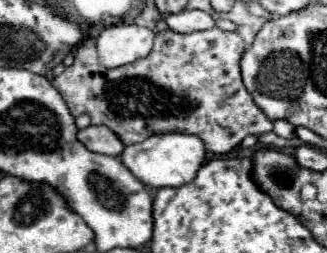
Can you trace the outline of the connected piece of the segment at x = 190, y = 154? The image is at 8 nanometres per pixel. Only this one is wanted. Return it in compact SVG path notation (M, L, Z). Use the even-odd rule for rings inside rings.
M155 134L139 144L131 144L123 150L121 162L145 184L151 188L165 188L165 186L183 186L191 182L201 168L205 158L205 146L201 138L193 134Z

